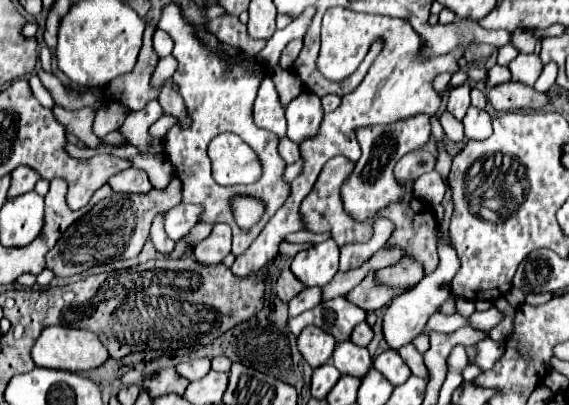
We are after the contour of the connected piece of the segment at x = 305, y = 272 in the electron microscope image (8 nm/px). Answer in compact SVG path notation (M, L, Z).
M330 238L296 254L292 260L292 272L306 286L326 286L338 272L338 258L340 248Z

